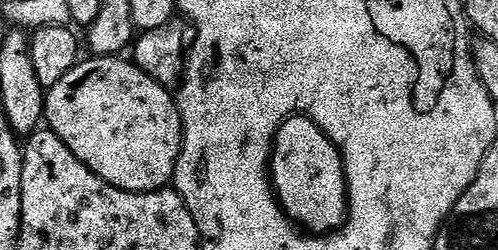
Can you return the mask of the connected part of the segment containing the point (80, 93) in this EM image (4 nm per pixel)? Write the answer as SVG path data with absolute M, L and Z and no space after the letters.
M91 56L80 59L79 63L73 66L73 70L69 70L69 74L65 74L65 78L61 78L61 82L57 82L57 86L46 89L45 124L50 131L57 134L57 138L61 138L61 142L65 142L65 146L69 146L69 150L73 150L75 157L89 171L97 174L107 184L112 184L114 188L120 188L126 192L155 192L159 188L168 187L174 181L177 158L183 149L183 119L179 116L179 105L176 97L168 89L161 87L153 78L149 78L149 74L142 72L130 59L123 59L127 58Z

